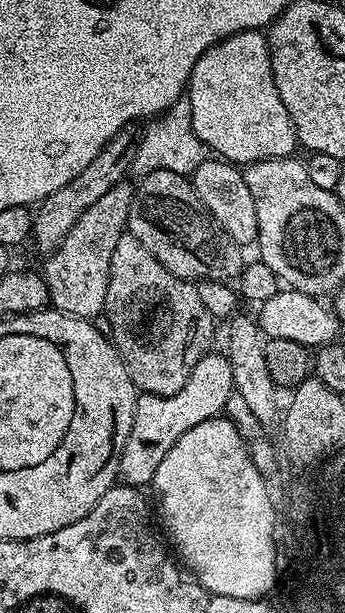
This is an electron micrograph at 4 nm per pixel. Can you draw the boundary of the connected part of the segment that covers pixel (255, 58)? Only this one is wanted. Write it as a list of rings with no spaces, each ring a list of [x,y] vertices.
[[[262,31],[238,32],[209,46],[209,50],[197,58],[197,66],[193,66],[185,97],[192,104],[192,128],[197,138],[216,157],[236,166],[246,166],[258,160],[291,156],[297,148],[295,127],[289,118],[289,110],[285,110],[285,102],[281,102],[281,94],[277,94],[267,37]]]

